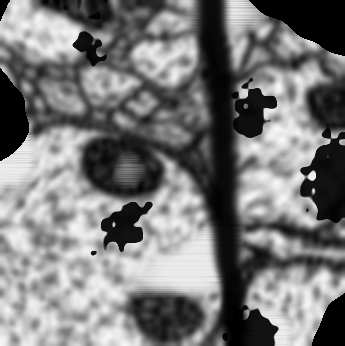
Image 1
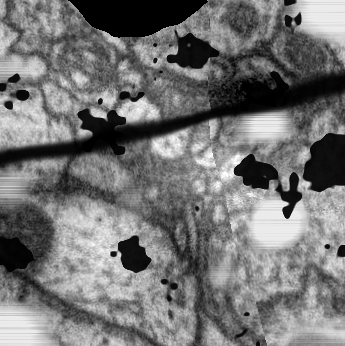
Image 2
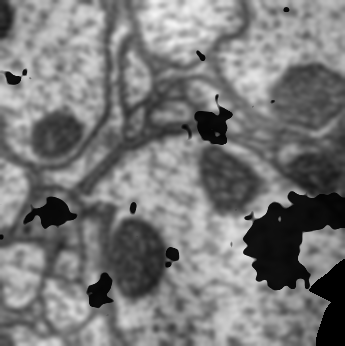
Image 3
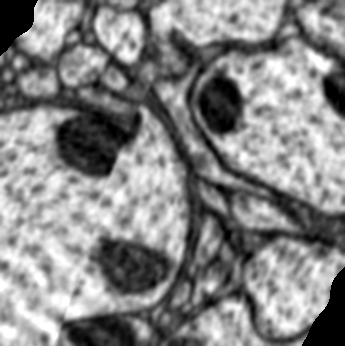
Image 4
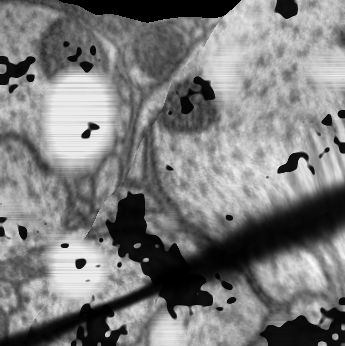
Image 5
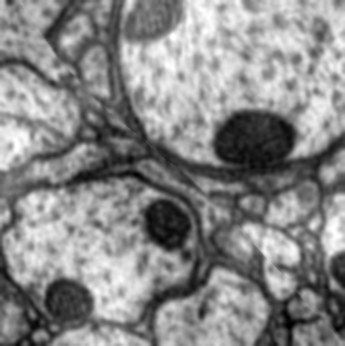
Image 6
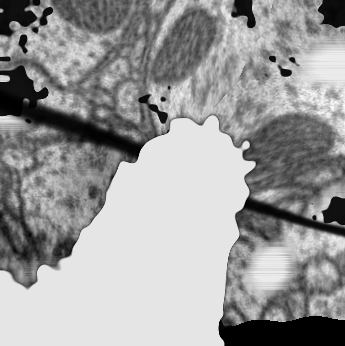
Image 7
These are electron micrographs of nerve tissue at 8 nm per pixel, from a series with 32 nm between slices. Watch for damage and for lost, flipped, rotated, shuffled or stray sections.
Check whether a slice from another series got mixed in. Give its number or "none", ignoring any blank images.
2

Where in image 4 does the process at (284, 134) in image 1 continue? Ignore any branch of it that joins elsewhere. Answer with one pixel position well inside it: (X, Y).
(308, 128)

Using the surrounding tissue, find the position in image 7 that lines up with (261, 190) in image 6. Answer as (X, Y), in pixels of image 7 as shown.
(300, 189)

